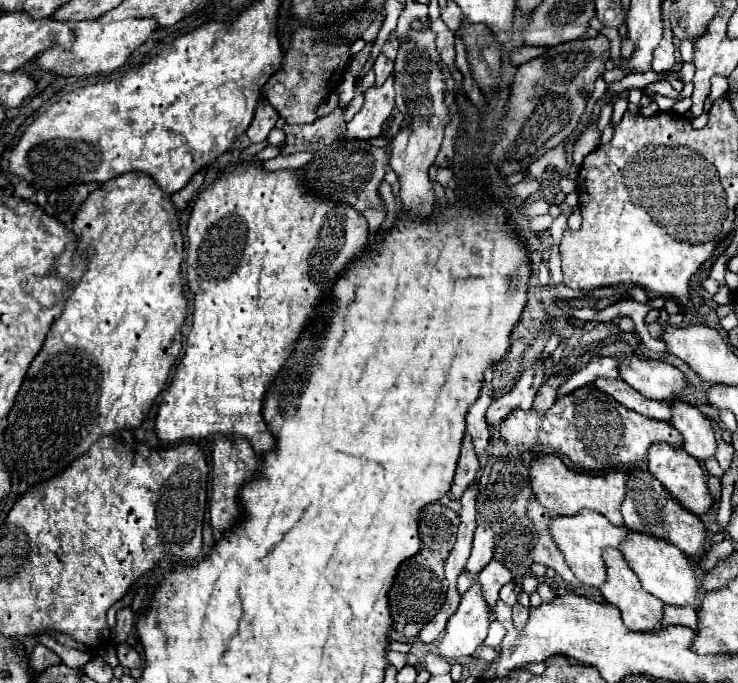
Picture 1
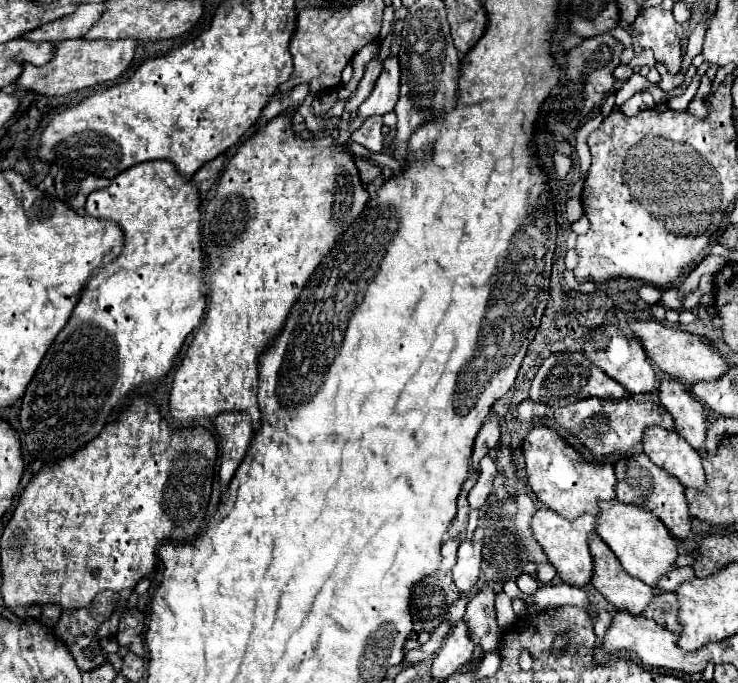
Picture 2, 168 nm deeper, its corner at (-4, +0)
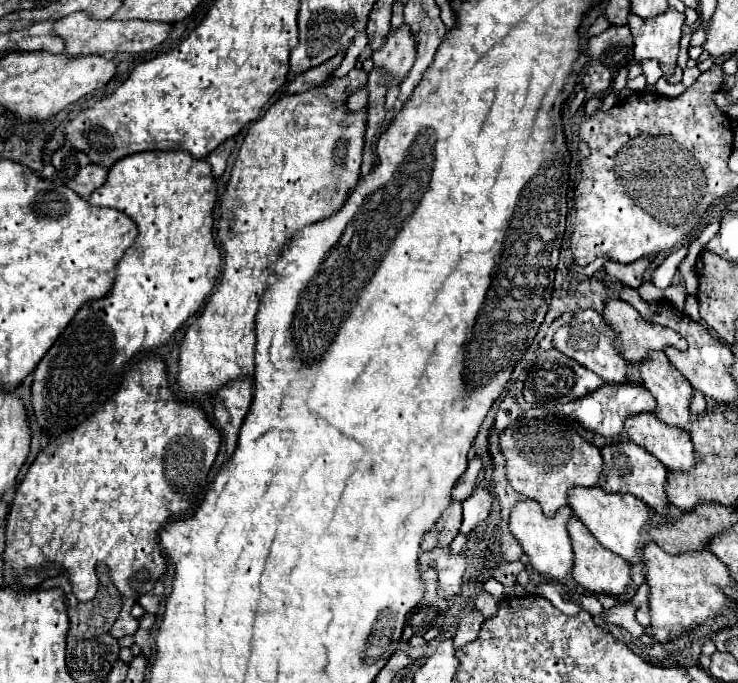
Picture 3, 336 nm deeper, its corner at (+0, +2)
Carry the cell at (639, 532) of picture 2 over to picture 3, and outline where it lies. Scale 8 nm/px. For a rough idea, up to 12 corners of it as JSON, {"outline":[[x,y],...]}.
{"outline":[[573,487],[573,513],[603,547],[641,557],[649,507],[627,493]]}

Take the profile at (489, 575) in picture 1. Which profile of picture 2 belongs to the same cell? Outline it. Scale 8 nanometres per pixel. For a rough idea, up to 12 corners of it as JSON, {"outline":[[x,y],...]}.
{"outline":[[483,585],[465,611],[465,621],[483,651],[495,651],[501,629],[495,595]]}

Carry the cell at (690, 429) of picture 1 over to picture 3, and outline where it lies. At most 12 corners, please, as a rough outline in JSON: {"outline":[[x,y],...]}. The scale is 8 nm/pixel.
{"outline":[[649,351],[639,369],[657,401],[653,415],[689,429],[693,387],[665,353]]}

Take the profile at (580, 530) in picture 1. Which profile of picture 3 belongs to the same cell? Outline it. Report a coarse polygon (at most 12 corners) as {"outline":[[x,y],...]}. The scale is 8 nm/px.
{"outline":[[521,499],[509,531],[531,567],[563,579],[573,567],[569,505],[545,517]]}

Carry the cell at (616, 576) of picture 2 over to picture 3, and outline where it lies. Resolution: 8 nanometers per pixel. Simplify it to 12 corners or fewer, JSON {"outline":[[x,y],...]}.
{"outline":[[577,517],[567,531],[573,579],[593,593],[625,593],[629,563]]}

